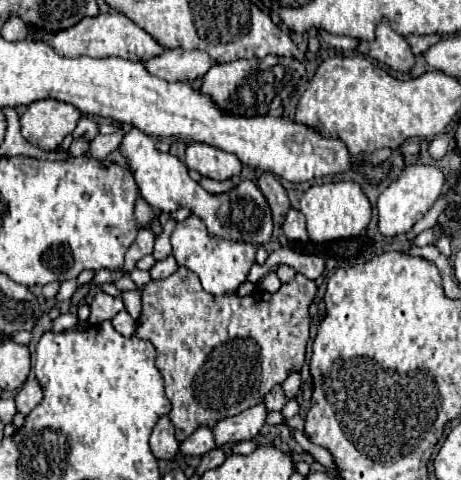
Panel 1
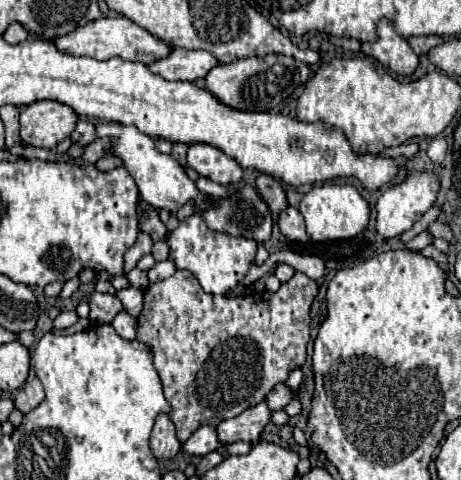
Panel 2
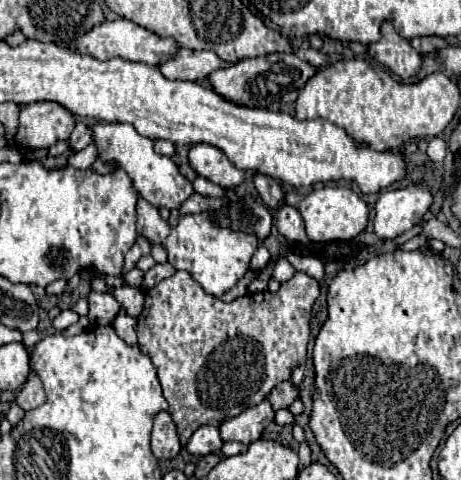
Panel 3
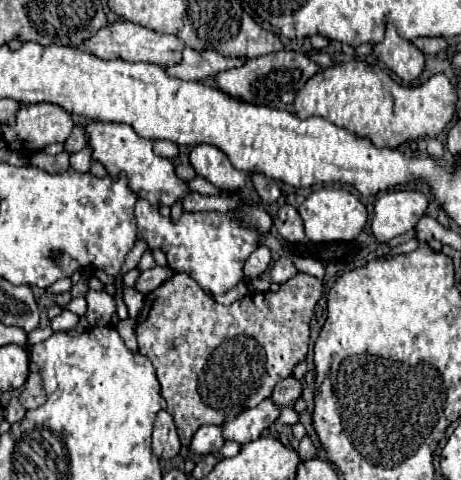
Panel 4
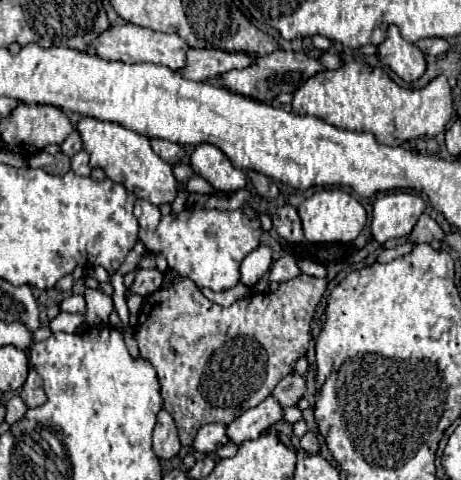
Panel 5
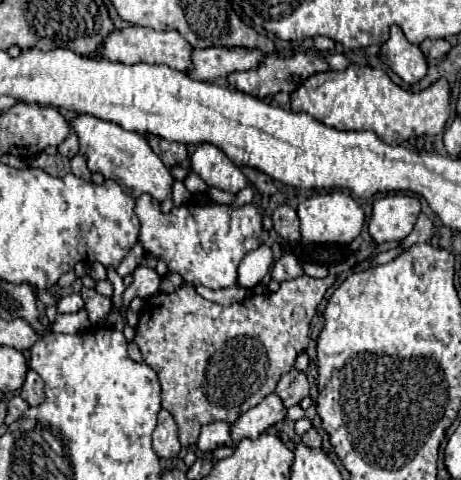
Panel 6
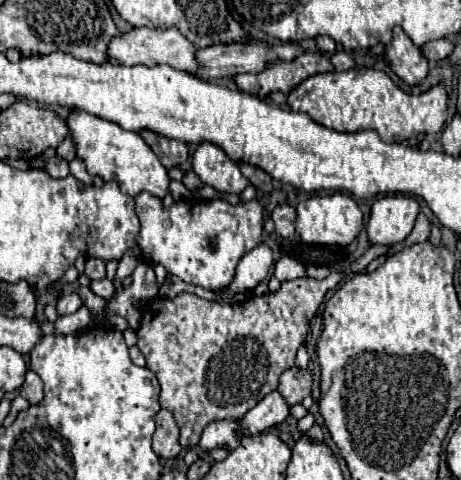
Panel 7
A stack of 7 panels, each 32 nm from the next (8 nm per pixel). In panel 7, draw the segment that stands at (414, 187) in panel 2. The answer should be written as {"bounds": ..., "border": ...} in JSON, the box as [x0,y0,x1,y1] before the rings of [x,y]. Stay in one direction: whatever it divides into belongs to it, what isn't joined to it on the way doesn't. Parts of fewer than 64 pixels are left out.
{"bounds":[368,196,420,246],"border":[[[384,196],[372,204],[368,220],[368,240],[372,246],[404,242],[416,222],[420,206],[410,196]]]}

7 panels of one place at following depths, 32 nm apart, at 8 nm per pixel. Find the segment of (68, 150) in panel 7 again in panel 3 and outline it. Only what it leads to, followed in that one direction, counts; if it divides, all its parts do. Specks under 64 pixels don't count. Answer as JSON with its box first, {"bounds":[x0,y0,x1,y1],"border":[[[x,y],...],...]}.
{"bounds":[68,124,92,152],"border":[[[76,124],[76,128],[72,130],[70,138],[68,138],[68,148],[74,152],[80,152],[82,148],[86,148],[92,142],[92,132],[86,124]]]}

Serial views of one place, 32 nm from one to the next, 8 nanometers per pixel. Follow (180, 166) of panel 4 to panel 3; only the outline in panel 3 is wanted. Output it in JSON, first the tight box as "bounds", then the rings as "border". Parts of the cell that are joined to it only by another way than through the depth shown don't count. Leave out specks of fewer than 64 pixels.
{"bounds":[172,145,196,182],"border":[[[177,145],[176,152],[174,156],[172,156],[172,159],[178,165],[180,174],[192,182],[192,180],[196,178],[196,172],[190,168],[190,164],[188,163],[189,149],[190,146],[188,145]]]}

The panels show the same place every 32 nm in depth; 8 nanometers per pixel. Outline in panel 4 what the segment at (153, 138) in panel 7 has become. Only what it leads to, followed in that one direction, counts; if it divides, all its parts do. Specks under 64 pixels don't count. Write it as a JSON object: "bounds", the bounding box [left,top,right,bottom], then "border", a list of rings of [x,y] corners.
{"bounds":[154,140,178,160],"border":[[[154,140],[154,152],[162,158],[168,158],[168,160],[178,158],[178,146],[174,142],[168,142],[168,140]]]}

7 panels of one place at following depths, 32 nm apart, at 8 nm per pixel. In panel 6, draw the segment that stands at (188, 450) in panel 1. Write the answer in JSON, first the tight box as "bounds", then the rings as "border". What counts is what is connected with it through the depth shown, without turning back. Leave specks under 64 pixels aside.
{"bounds":[196,422,236,452],"border":[[[212,422],[212,424],[206,424],[202,428],[202,434],[200,434],[200,440],[196,442],[196,446],[204,452],[212,452],[220,446],[230,446],[234,448],[236,442],[232,440],[232,424],[230,422]]]}

